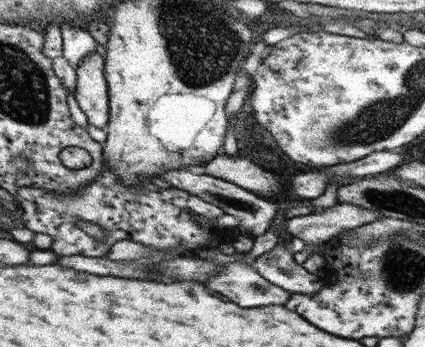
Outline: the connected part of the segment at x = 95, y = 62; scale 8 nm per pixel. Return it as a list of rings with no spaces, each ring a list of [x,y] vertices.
[[[97,53],[89,54],[76,68],[74,99],[87,124],[101,129],[108,122],[107,84],[104,61]]]

